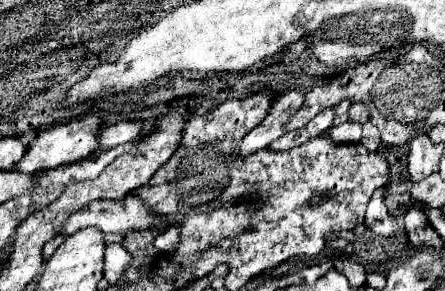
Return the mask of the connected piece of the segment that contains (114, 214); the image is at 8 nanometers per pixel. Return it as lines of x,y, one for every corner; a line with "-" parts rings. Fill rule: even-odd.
129,194
121,200
93,200
93,204
69,216
61,232
69,236
83,228
97,228
103,234
123,234
133,228
157,228
157,224
165,224
165,216
153,216
139,196

